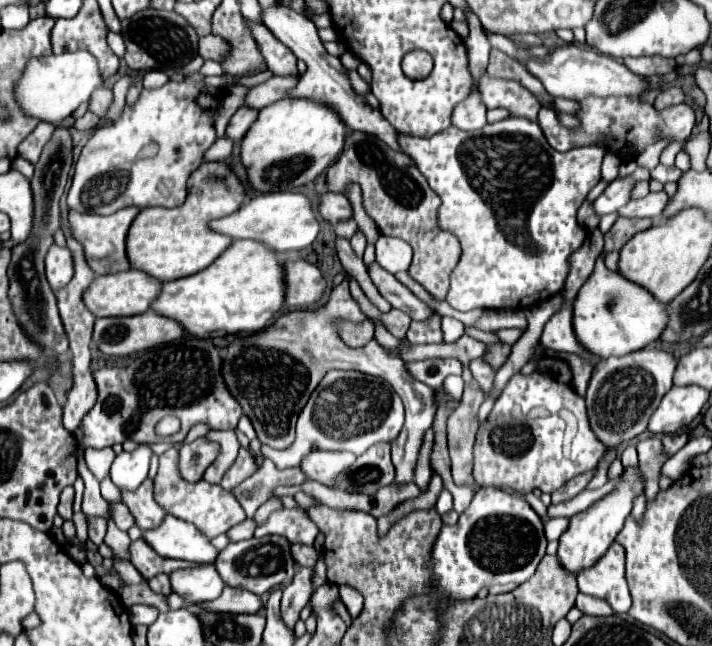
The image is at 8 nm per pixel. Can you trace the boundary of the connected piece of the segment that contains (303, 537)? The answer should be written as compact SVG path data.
M300 506L296 508L280 508L272 512L262 526L256 528L254 536L268 536L268 534L282 534L292 542L314 544L318 536L318 526L310 520L308 512Z

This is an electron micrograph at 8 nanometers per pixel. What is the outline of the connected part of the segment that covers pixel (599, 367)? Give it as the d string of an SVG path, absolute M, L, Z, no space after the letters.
M644 348L622 358L606 358L596 364L586 394L586 408L590 426L604 446L614 448L646 430L652 412L658 408L662 396L672 388L676 364L674 354L658 348Z

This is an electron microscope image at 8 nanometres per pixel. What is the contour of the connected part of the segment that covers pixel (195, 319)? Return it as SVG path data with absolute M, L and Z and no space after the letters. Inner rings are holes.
M234 240L232 246L198 274L166 282L152 310L178 320L198 338L244 336L268 328L286 302L284 260L258 240Z

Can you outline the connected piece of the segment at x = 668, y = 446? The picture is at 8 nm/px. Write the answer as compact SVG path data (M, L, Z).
M678 434L678 436L664 436L664 438L662 438L662 444L664 444L664 450L672 456L674 452L678 452L678 450L686 444L686 434Z

